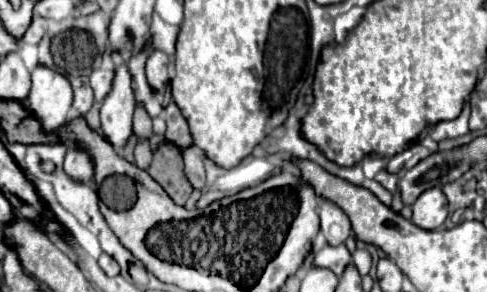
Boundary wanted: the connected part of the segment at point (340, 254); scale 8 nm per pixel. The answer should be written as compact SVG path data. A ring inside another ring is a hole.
M345 244L341 246L325 246L323 250L319 250L313 258L313 264L315 266L321 266L321 268L329 268L333 270L337 276L341 276L345 272L345 268L351 264L351 252L345 248Z

